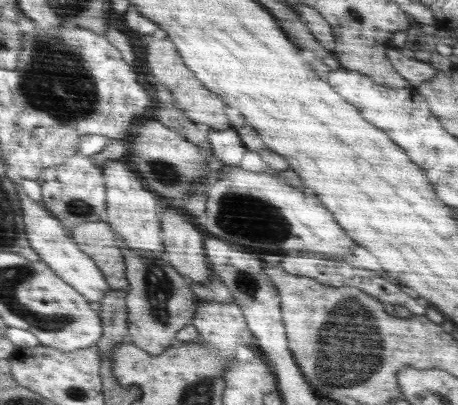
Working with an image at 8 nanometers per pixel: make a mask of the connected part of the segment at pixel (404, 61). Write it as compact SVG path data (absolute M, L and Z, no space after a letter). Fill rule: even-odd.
M389 47L385 54L393 68L405 77L405 80L408 80L415 89L438 73L431 63L407 57L399 53L396 48Z

